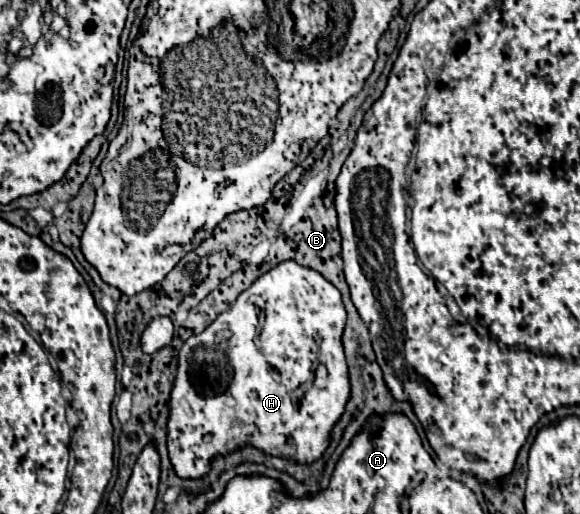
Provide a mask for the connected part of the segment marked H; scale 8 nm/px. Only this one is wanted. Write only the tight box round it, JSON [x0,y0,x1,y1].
[168,261,350,477]

